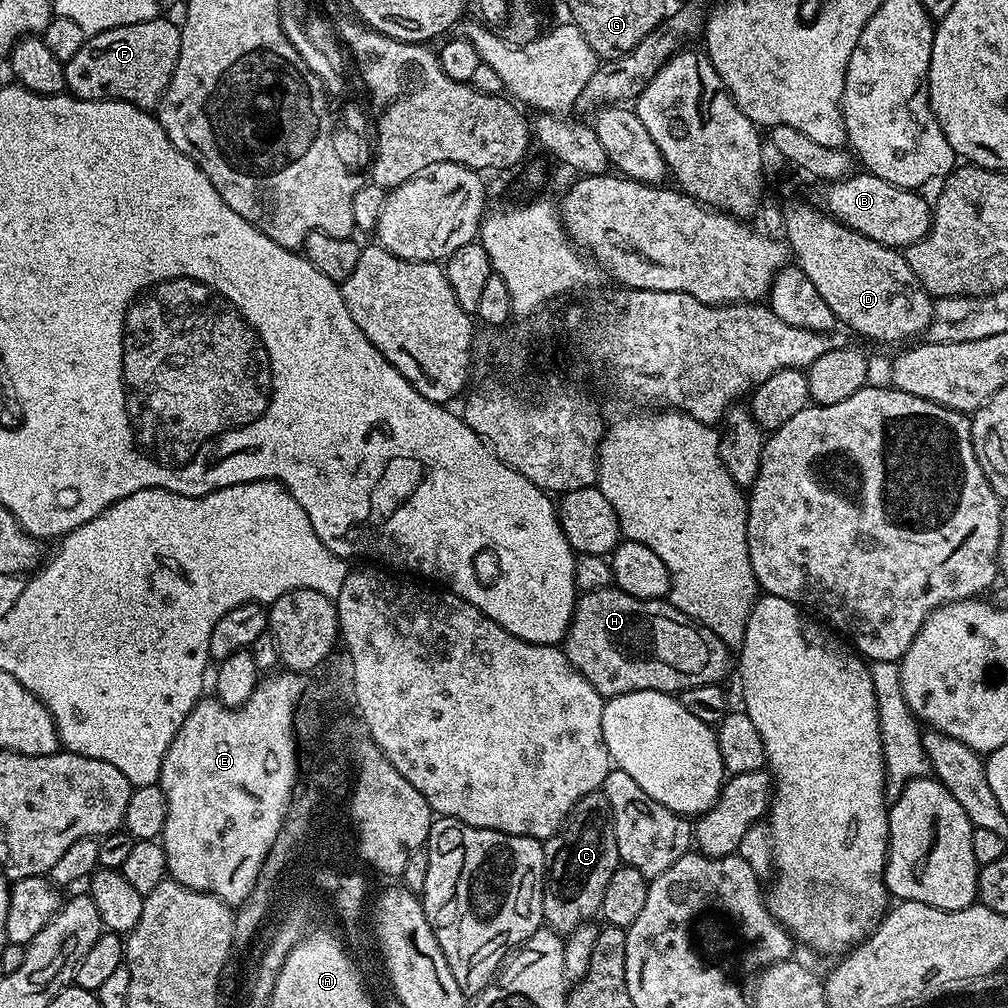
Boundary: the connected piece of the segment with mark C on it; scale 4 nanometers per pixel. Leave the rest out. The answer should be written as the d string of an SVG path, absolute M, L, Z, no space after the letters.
M597 790L586 794L576 803L572 808L571 814L564 822L564 826L559 828L552 837L546 841L543 841L544 846L544 858L546 861L546 879L544 882L544 924L547 927L553 928L554 931L561 934L569 934L578 930L578 926L589 923L600 911L602 906L602 898L606 894L606 886L610 882L610 878L614 878L614 870L621 867L620 855L618 854L618 842L614 838L614 822L612 821L612 811L610 810L610 802L606 798L606 794L602 790Z

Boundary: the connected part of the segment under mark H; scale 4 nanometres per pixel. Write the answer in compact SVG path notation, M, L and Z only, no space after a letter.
M599 588L593 592L583 593L577 599L572 621L568 624L562 647L568 660L605 698L630 694L634 690L654 690L679 694L703 684L723 681L728 672L728 655L730 649L703 624L691 620L682 614L667 599L643 600L621 592L619 588Z

